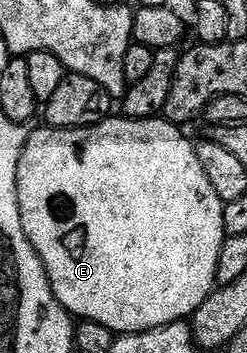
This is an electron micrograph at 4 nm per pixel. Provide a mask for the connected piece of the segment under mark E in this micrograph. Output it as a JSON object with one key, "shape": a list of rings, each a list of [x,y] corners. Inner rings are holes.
{"shape":[[[113,117],[105,123],[99,123],[97,127],[79,127],[73,131],[47,125],[41,128],[41,131],[33,130],[24,143],[18,161],[16,192],[22,229],[26,229],[26,237],[34,253],[38,253],[46,269],[57,301],[68,310],[69,315],[77,320],[106,325],[106,329],[120,335],[153,331],[195,315],[202,301],[206,301],[217,286],[218,253],[222,249],[226,236],[222,225],[224,203],[218,197],[218,193],[214,193],[214,185],[210,185],[206,177],[206,169],[202,169],[202,161],[198,161],[193,140],[188,140],[180,132],[183,130],[177,124],[170,123],[163,117],[155,119]]]}

